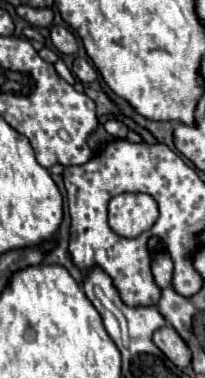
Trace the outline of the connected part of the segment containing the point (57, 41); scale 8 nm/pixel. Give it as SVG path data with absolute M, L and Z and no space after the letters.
M51 26L51 42L61 54L77 54L77 40L67 26Z

